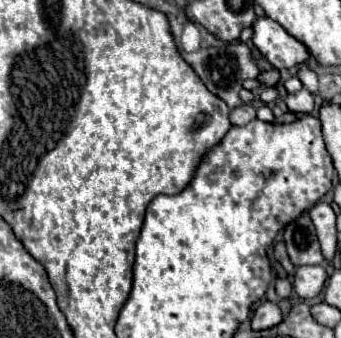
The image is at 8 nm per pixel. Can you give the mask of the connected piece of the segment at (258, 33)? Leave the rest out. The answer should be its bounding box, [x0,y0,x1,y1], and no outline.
[253,18,309,70]

